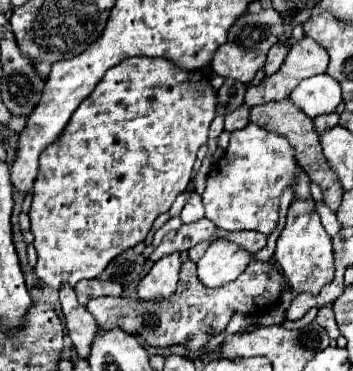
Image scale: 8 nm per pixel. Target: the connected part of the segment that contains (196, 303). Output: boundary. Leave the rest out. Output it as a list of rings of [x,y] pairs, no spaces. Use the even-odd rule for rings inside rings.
[[[185,260],[181,264],[181,274],[179,274],[179,286],[175,290],[175,294],[171,294],[169,298],[163,298],[163,300],[137,300],[137,298],[95,298],[95,300],[89,300],[87,304],[87,310],[95,316],[97,320],[97,326],[101,330],[111,330],[115,326],[123,328],[125,332],[129,334],[137,334],[137,336],[143,336],[143,340],[147,342],[147,346],[155,346],[155,348],[167,348],[167,346],[173,346],[173,344],[183,344],[187,350],[201,350],[209,338],[221,334],[229,320],[233,318],[233,314],[245,314],[245,316],[263,316],[267,312],[271,312],[277,304],[279,304],[279,296],[281,292],[285,290],[285,278],[279,274],[279,270],[271,264],[271,262],[261,262],[261,260],[251,260],[251,264],[247,266],[247,270],[235,280],[235,282],[229,282],[227,286],[221,286],[221,288],[207,288],[199,282],[197,274],[197,264],[193,260]]]

